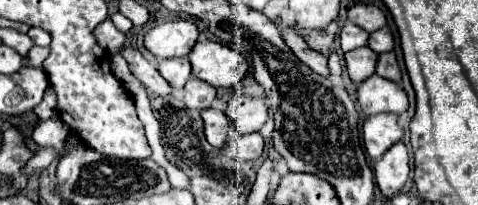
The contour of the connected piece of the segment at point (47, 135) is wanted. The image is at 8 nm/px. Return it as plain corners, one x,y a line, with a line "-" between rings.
54,116
52,120
40,122
40,124
34,128
32,138
34,138
42,148
52,148
52,150
56,150
56,156
60,158
60,156
62,156
62,146
64,146
64,140
66,140
68,132
70,132
68,124
64,124
62,118

